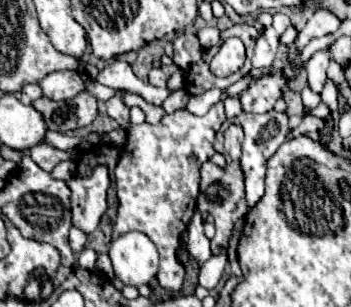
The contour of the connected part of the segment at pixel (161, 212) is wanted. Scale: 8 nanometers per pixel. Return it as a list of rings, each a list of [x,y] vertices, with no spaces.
[[[222,101],[215,103],[203,117],[189,113],[187,109],[165,115],[161,123],[131,125],[127,143],[115,169],[119,211],[113,225],[113,237],[125,231],[141,231],[157,245],[161,263],[157,279],[161,285],[173,285],[179,291],[183,285],[185,269],[177,259],[181,233],[195,211],[199,195],[199,169],[215,155],[213,139],[225,121]]]

